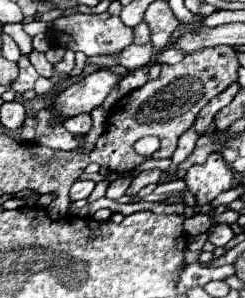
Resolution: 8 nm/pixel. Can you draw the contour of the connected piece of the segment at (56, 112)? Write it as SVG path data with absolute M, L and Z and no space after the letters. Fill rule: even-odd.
M97 71L93 75L87 75L85 79L73 83L63 93L59 93L49 111L57 123L63 123L77 113L91 113L103 103L103 99L117 83L119 75L111 71Z

